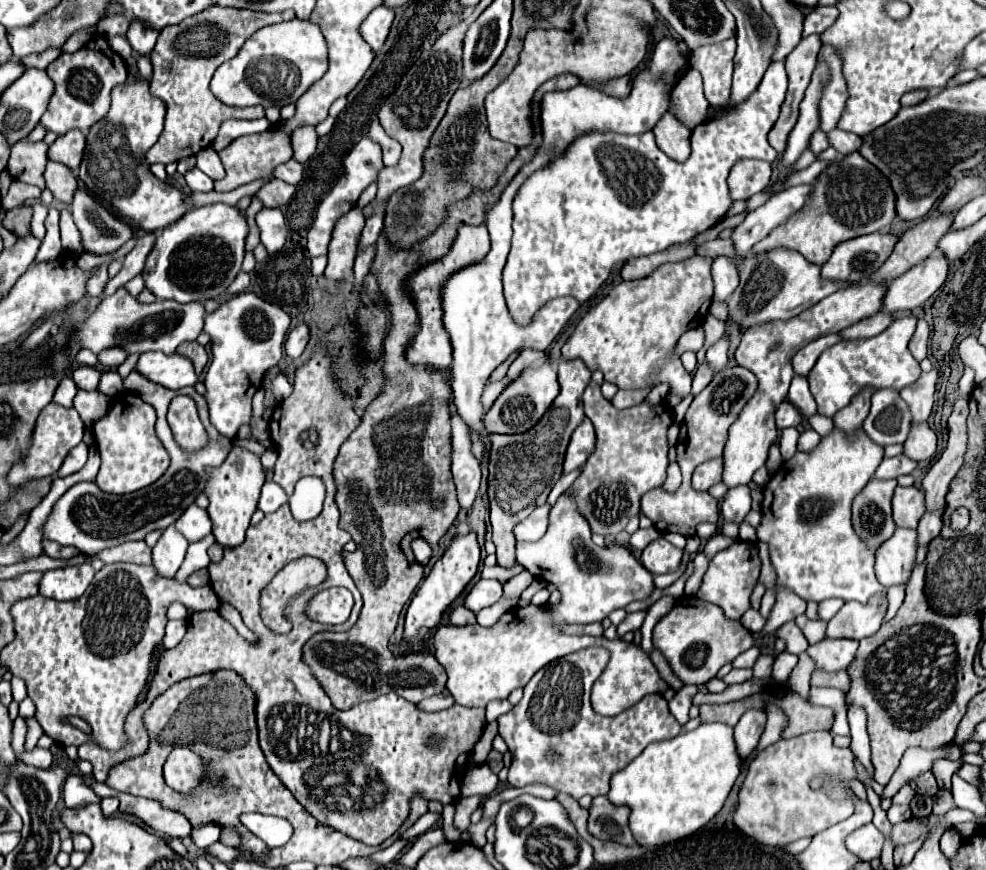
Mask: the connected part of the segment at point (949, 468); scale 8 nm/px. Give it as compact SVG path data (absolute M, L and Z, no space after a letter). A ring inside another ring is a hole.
M959 398L953 404L953 412L947 420L947 434L949 434L947 446L941 458L931 466L931 470L923 478L927 510L933 510L945 502L949 484L963 464L965 452L967 452L967 426L965 426L967 414L969 414L967 400Z

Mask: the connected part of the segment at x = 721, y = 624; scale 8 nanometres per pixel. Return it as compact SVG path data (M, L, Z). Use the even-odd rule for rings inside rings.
M683 596L675 602L673 610L665 614L653 628L653 646L667 658L675 676L685 686L701 686L715 678L721 666L733 662L741 652L755 646L755 636L745 630L741 622L725 618L723 610L719 610L715 604Z

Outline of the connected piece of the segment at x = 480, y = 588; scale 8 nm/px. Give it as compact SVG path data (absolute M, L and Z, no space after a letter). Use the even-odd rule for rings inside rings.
M481 578L479 582L475 582L469 590L469 594L463 600L463 606L469 608L471 612L479 612L485 606L495 604L499 598L503 596L503 586L497 580L485 580Z

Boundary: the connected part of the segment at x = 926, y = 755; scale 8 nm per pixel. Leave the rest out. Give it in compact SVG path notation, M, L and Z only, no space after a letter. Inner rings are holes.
M909 748L905 752L905 756L901 758L901 766L897 768L897 772L893 774L891 782L884 788L884 793L880 797L881 800L895 796L895 792L905 786L907 780L911 780L913 776L919 776L921 772L931 770L933 762L937 758L945 758L945 750L921 750L921 748Z

